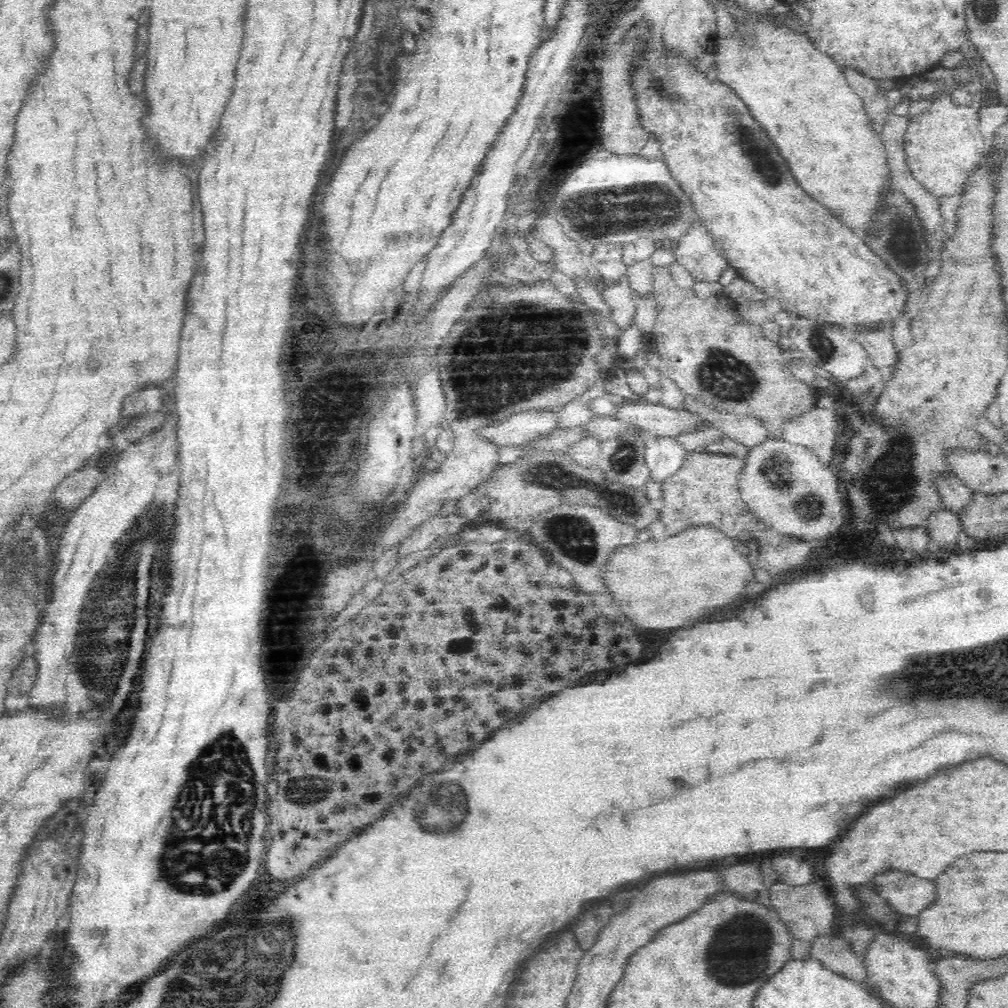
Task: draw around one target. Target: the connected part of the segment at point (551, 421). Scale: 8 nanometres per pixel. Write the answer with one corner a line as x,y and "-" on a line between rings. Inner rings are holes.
532,409
513,414
500,426
488,428
484,434
500,446
520,444
534,440
560,428
558,413
554,409

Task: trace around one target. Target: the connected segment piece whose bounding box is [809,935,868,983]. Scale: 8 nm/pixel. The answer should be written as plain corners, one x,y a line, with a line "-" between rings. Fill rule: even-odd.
817,936
811,942
809,958
819,960
824,968
857,983
868,980
862,958
850,949
849,940
844,936

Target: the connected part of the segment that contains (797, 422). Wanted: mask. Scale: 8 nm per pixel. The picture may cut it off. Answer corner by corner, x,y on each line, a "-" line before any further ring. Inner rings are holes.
813,406
788,419
782,428
782,439
793,445
812,450
828,464
832,460
832,446
836,440
837,416
835,410

